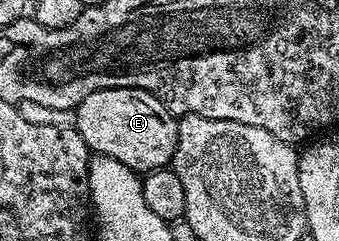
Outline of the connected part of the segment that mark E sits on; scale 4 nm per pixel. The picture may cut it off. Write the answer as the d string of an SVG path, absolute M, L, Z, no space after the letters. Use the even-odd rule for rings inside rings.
M107 88L91 92L77 105L75 128L93 154L111 156L138 172L164 170L173 161L177 147L178 119L151 92L139 88Z

